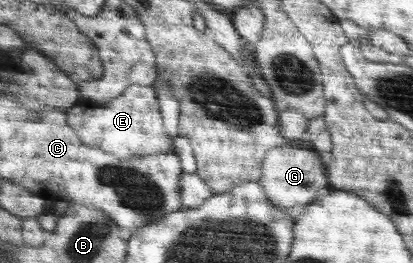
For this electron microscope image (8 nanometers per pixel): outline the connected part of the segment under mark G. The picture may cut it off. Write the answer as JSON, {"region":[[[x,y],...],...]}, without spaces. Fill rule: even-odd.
{"region":[[[287,141],[283,146],[271,149],[268,152],[266,161],[263,161],[264,177],[257,182],[263,186],[264,193],[268,199],[276,204],[283,212],[291,211],[294,205],[308,205],[316,201],[318,191],[328,185],[326,179],[326,167],[322,165],[320,156],[316,151],[310,151],[306,142]]]}

